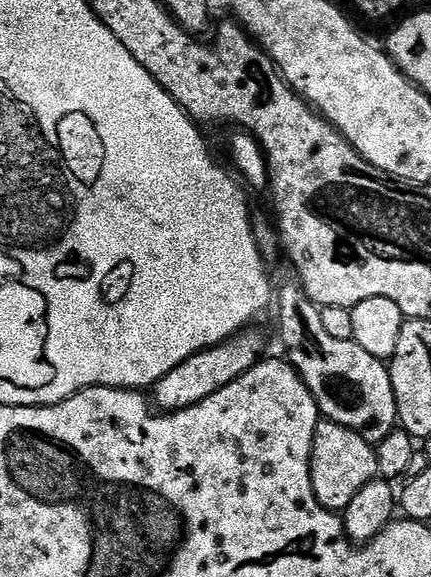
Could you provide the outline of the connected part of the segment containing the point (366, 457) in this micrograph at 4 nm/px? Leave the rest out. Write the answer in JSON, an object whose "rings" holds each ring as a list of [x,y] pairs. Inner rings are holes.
{"rings":[[[325,418],[319,419],[316,430],[314,431],[314,449],[310,451],[310,477],[316,498],[323,506],[329,508],[332,512],[341,513],[378,476],[378,467],[376,466],[375,445],[368,443],[360,434],[356,434],[350,428],[340,426],[336,422]]]}

